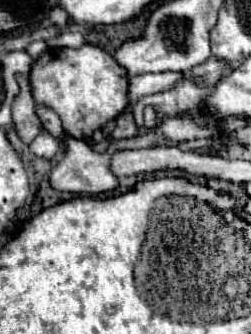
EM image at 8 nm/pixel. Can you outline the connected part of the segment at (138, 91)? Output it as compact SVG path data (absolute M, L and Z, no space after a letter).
M163 72L163 74L139 74L129 78L129 108L133 108L133 104L147 94L157 94L163 92L167 88L171 88L177 80L181 78L181 74L175 72Z

